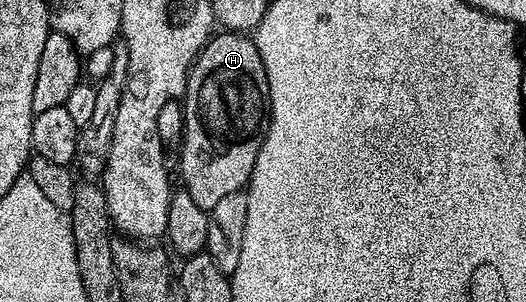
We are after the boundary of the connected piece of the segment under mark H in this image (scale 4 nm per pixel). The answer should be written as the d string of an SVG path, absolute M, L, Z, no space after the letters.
M220 30L215 33L205 44L196 63L192 65L188 74L188 86L182 97L182 107L184 110L184 130L182 139L179 141L180 147L180 176L184 179L182 184L183 191L190 194L190 198L194 198L194 202L198 202L198 206L202 206L205 210L211 210L214 206L218 206L218 201L226 198L230 194L241 191L247 185L248 180L252 176L254 170L254 162L258 156L260 143L264 140L264 130L268 126L268 83L266 82L266 66L262 66L262 54L258 54L258 46L255 39L251 35L243 32L230 32Z

